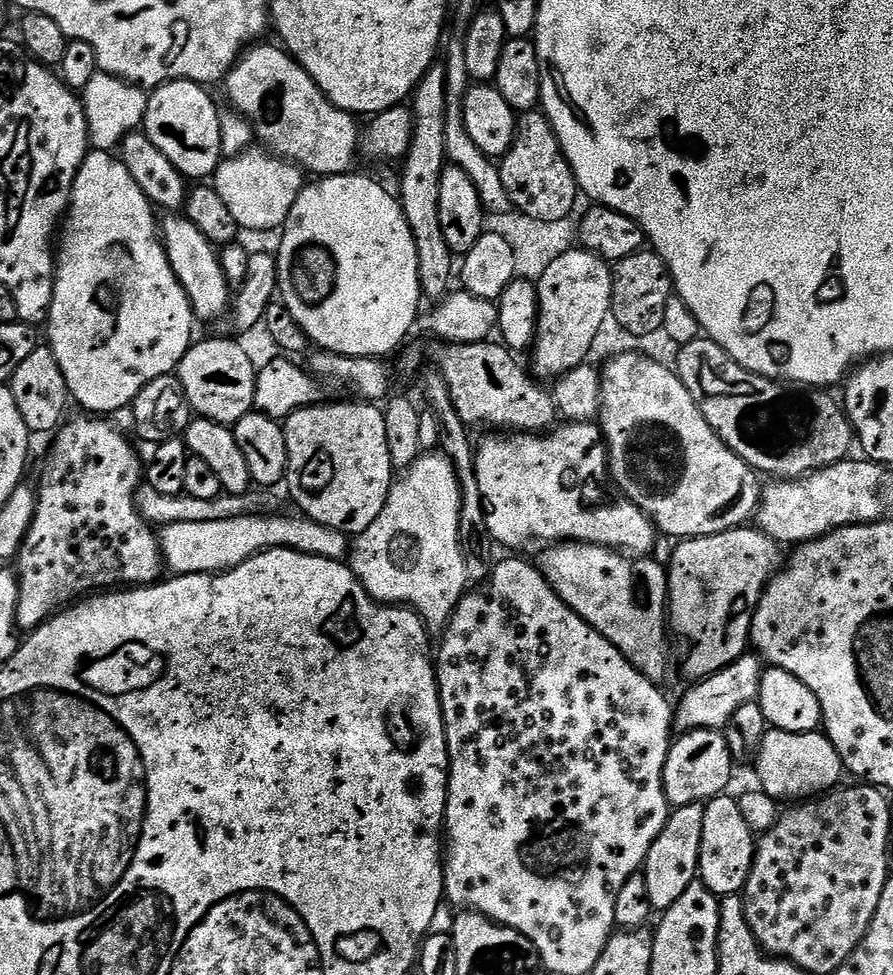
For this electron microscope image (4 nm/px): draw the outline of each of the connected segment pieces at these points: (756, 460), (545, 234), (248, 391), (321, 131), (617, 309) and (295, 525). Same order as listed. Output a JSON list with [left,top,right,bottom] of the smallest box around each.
[[674,338,854,480],[492,193,592,282],[178,340,258,426],[226,43,362,178],[612,250,674,336],[159,514,350,576]]

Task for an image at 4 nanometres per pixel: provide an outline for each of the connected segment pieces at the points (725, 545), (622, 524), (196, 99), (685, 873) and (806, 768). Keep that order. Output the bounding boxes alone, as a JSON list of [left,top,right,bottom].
[[666,526,782,682],[476,422,658,556],[142,79,222,178],[642,804,704,913],[754,728,846,802]]

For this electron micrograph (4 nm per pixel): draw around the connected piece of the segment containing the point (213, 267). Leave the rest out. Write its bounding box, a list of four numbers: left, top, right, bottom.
[159,214,230,321]

